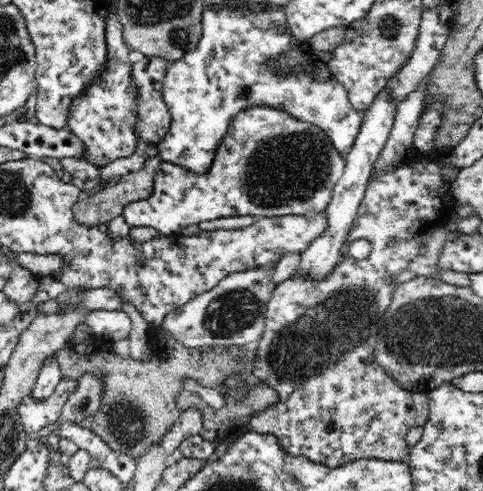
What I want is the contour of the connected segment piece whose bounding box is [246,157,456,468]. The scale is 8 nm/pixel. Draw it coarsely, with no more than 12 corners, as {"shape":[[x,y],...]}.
{"shape":[[441,161],[368,180],[324,280],[263,313],[248,417],[334,468],[403,461],[412,392],[375,363],[391,282],[455,212]]}

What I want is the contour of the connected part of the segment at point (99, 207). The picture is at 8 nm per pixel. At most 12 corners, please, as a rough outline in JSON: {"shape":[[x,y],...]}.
{"shape":[[161,160],[122,175],[71,206],[80,224],[107,224],[146,200]]}

